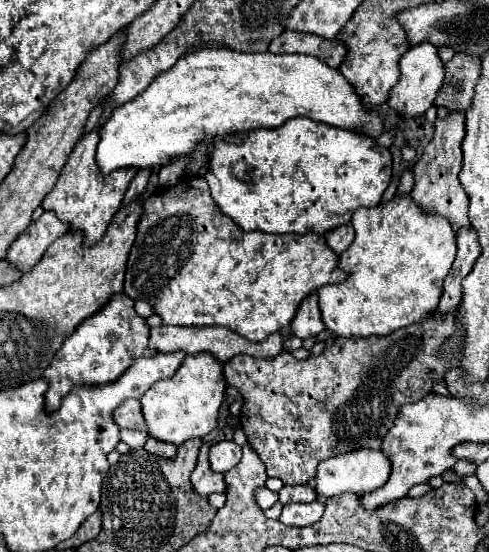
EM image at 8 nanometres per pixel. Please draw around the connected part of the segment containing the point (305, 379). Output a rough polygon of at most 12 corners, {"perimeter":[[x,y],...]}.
{"perimeter":[[458,311],[224,377],[268,477],[378,449],[460,359]]}

